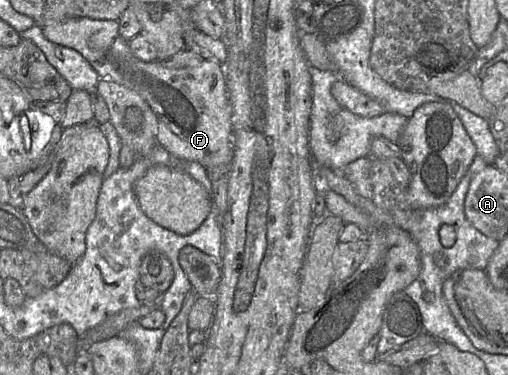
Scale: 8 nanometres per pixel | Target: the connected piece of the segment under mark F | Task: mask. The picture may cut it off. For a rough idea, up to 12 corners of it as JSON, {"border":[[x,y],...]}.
{"border":[[117,20],[43,26],[101,79],[138,93],[170,154],[231,166],[221,63],[141,61]]}

